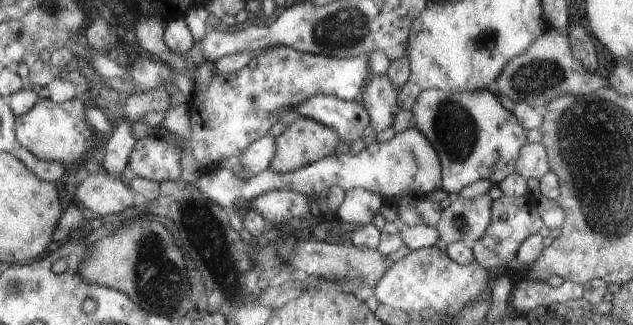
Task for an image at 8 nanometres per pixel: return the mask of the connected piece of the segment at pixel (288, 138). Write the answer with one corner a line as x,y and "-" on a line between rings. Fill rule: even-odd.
298,118
283,126
276,137
278,152
270,168
276,172
292,172
327,157
338,144
340,135
313,118

